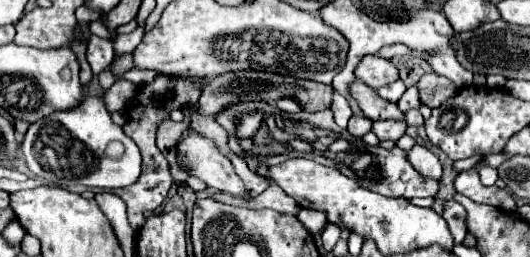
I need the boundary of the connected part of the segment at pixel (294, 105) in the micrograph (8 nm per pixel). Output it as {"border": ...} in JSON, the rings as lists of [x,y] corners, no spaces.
{"border":[[[280,97],[276,101],[276,105],[278,105],[278,109],[282,109],[286,113],[300,113],[302,111],[302,105],[294,97]]]}

